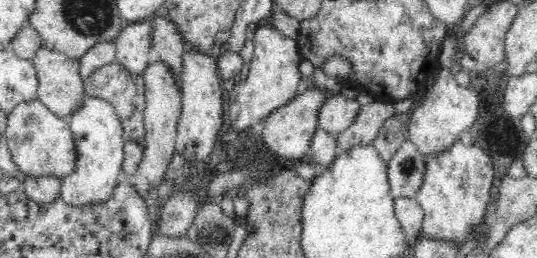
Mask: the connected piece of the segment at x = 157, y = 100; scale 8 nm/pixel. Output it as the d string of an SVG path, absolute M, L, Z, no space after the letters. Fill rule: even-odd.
M163 59L148 64L143 69L142 77L145 90L145 109L142 112L144 150L142 160L133 175L133 184L137 187L139 195L145 198L151 190L155 190L161 184L164 172L167 170L168 160L175 150L178 119L182 112L182 92L173 67L165 63Z

